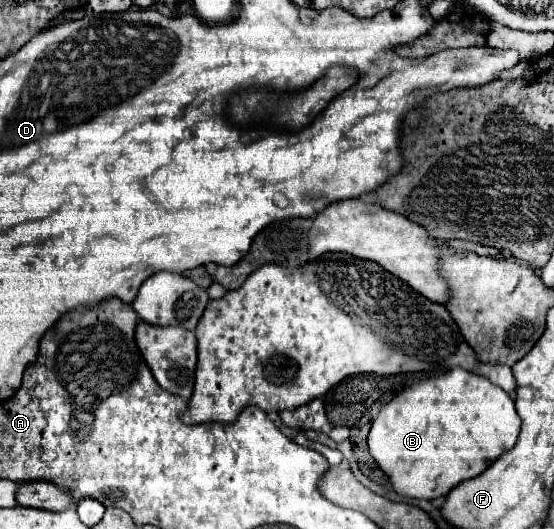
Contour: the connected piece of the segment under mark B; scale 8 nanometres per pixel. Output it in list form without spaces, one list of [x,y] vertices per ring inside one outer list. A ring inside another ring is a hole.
[[[455,368],[441,376],[421,380],[387,402],[371,424],[369,452],[379,468],[389,476],[397,494],[433,500],[445,496],[459,482],[479,476],[479,472],[489,468],[505,450],[513,448],[519,436],[519,426],[521,420],[515,404],[503,388],[495,386],[485,376]]]

